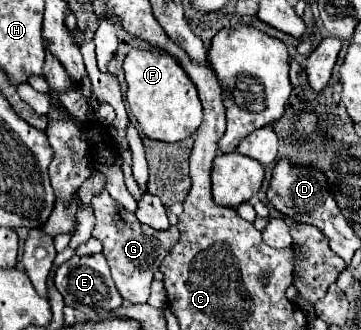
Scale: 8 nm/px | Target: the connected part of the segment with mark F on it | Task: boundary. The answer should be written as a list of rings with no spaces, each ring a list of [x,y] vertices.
[[[131,49],[123,63],[127,81],[127,101],[149,139],[175,143],[187,139],[201,125],[203,107],[197,87],[173,55],[159,49]]]

